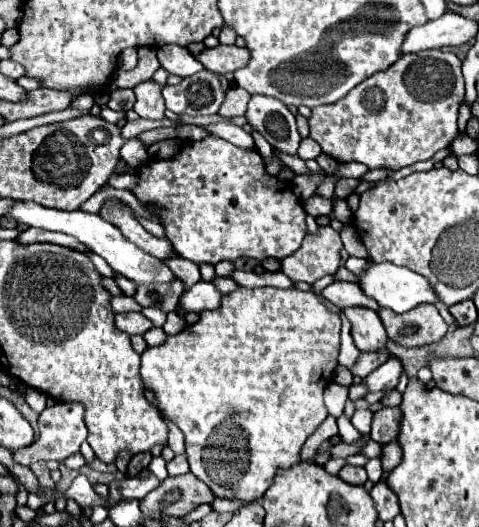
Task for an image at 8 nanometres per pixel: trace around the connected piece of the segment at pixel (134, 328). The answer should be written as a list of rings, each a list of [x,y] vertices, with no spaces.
[[[117,313],[115,325],[117,325],[117,329],[121,329],[127,335],[143,335],[145,331],[149,331],[153,327],[151,321],[147,317],[143,317],[141,313]]]

